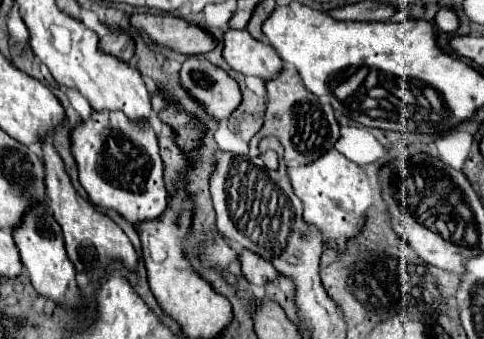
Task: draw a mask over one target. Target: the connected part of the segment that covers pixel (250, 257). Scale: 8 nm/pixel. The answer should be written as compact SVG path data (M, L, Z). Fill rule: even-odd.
M242 250L240 254L240 266L242 266L242 274L244 278L258 288L264 288L268 282L276 282L280 272L262 256L250 252L250 250Z

